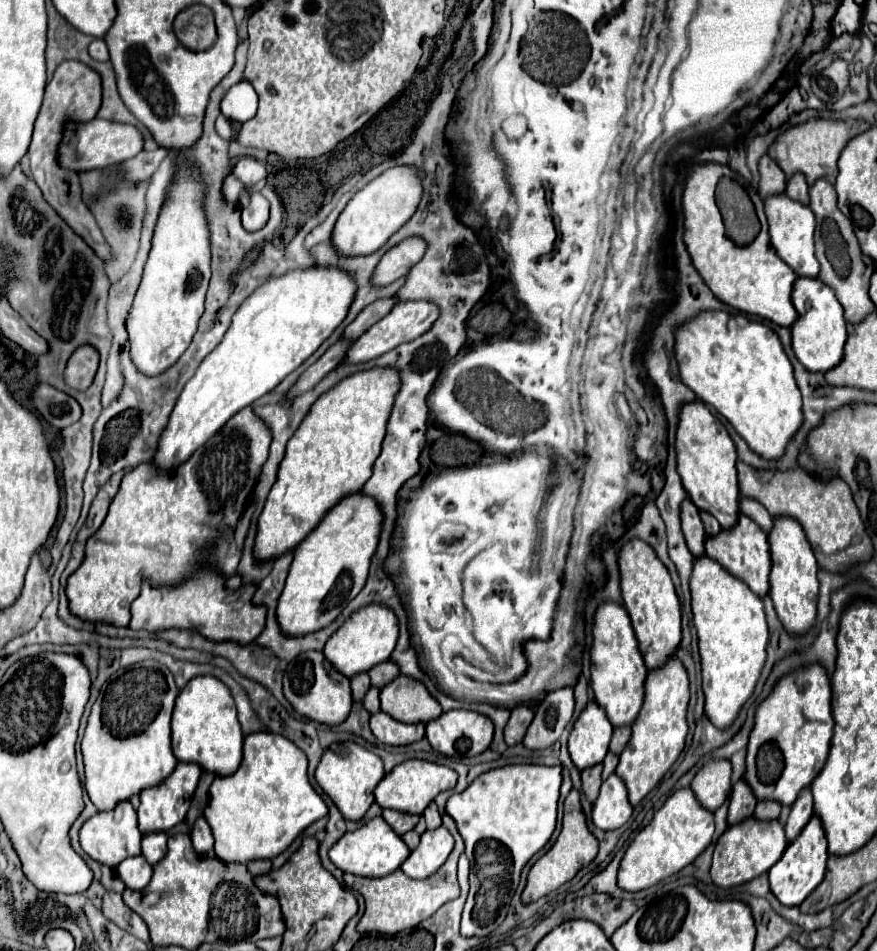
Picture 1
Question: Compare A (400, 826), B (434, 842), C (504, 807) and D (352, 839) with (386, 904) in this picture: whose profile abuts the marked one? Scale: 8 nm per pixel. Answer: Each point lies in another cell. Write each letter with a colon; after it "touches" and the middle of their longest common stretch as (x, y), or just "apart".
A: apart
B: touches (427, 876)
C: touches (457, 829)
D: touches (376, 877)

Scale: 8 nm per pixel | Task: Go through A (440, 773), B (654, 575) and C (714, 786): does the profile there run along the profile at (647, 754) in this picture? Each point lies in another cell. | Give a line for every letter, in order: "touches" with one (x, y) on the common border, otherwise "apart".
A: apart
B: touches (663, 664)
C: apart

